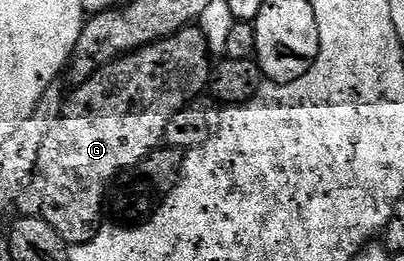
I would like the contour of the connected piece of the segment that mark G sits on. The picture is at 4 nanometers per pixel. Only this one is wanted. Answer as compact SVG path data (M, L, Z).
M192 25L181 28L176 35L167 39L140 47L130 55L120 55L100 67L87 81L78 84L72 90L75 91L72 95L70 92L57 125L53 125L45 145L41 145L41 153L29 184L29 196L35 206L32 208L55 226L68 245L87 243L99 232L104 222L105 200L113 183L111 178L118 171L138 168L149 152L164 142L173 113L208 90L212 66L213 55L208 50L206 37L197 25Z

